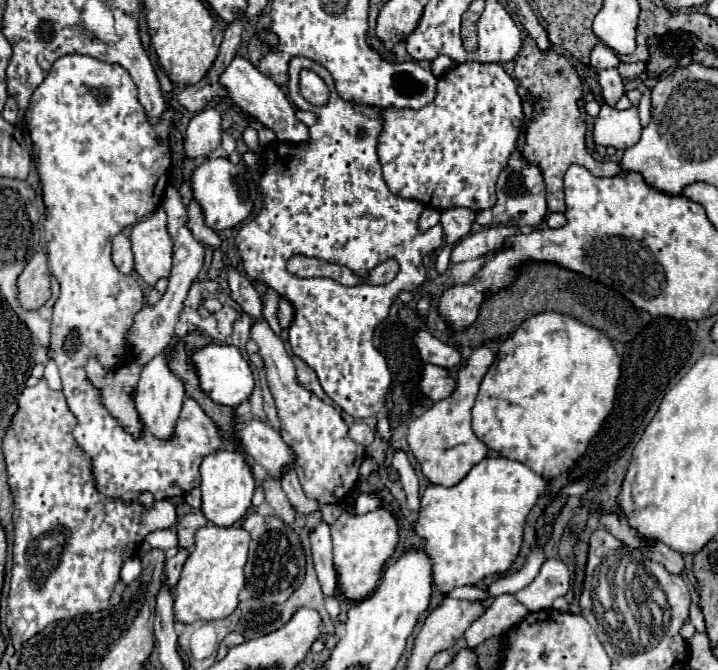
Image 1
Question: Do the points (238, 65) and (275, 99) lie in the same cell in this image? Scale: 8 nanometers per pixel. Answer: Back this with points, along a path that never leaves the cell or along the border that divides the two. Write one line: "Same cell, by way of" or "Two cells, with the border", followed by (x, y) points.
Same cell, by way of (251, 75)

